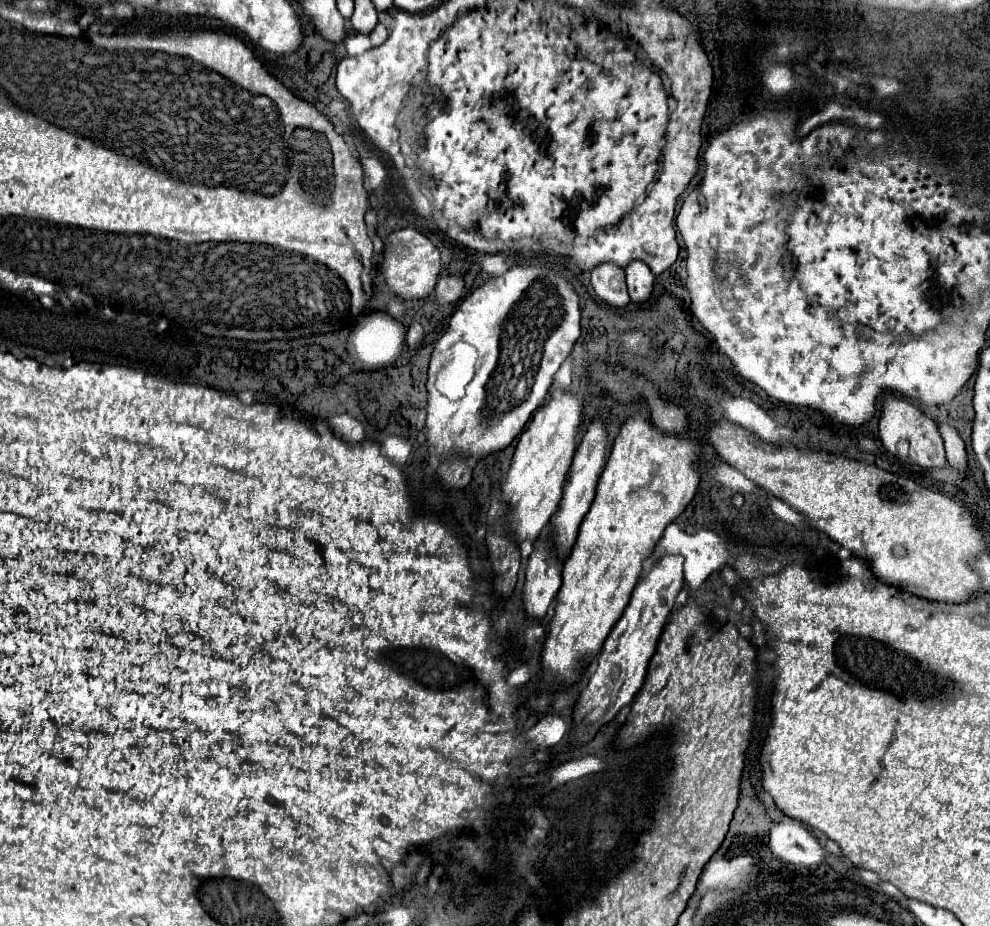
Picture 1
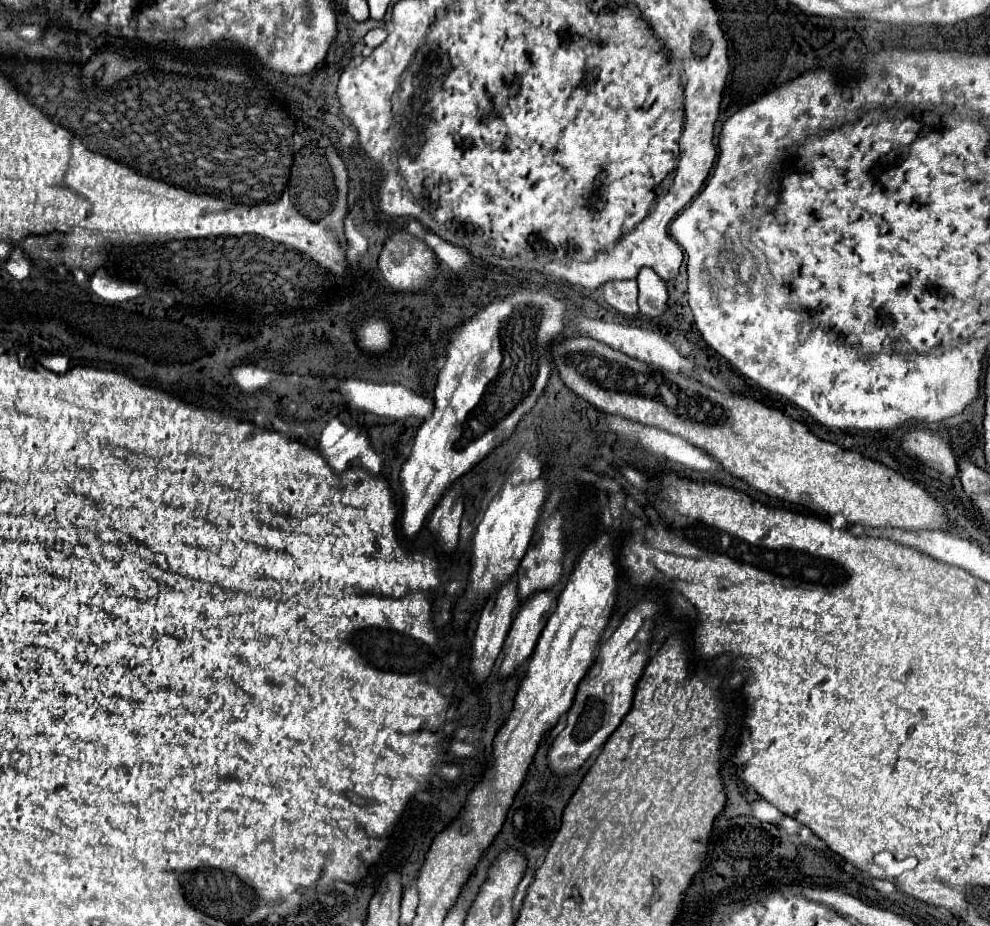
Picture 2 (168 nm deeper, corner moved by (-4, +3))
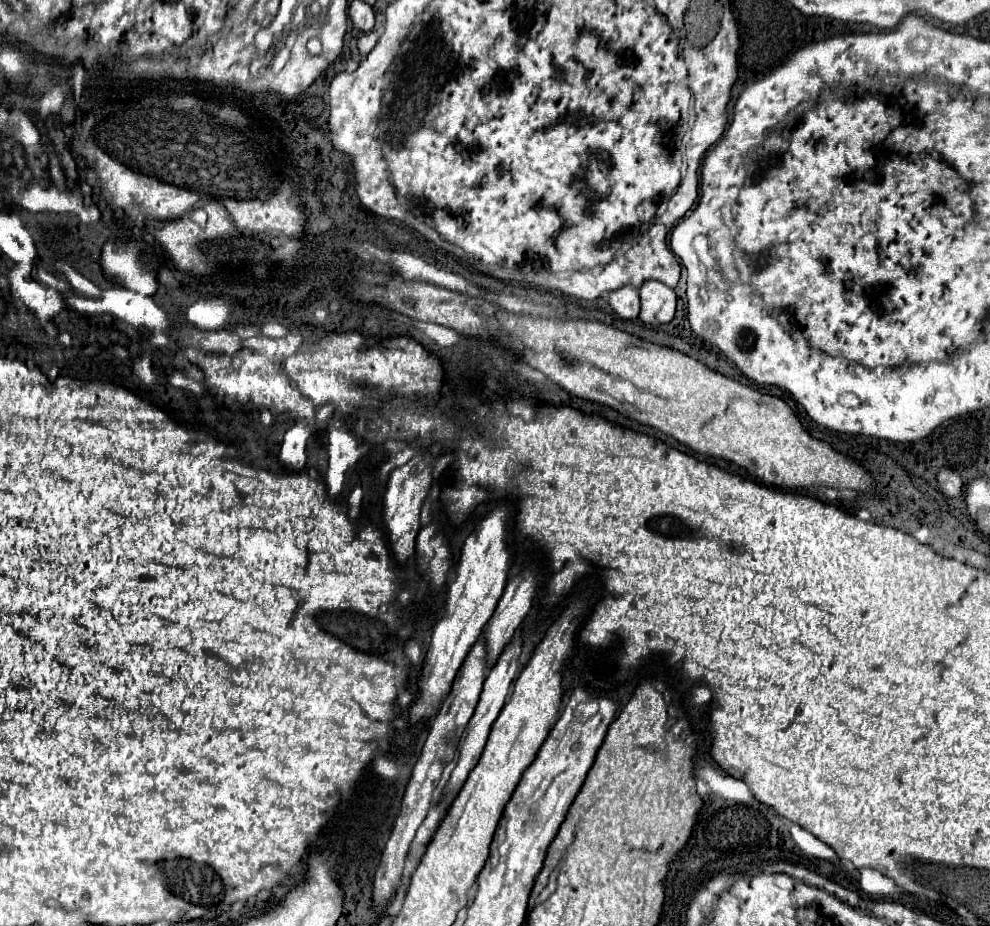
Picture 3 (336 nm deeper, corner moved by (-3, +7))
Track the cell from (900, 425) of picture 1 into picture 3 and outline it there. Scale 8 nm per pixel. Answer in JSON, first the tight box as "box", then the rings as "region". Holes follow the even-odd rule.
{"box":[938,468,964,500],"region":[[[942,468],[938,472],[938,488],[946,498],[952,498],[952,500],[960,498],[964,494],[960,474],[956,470],[950,470],[950,468]]]}

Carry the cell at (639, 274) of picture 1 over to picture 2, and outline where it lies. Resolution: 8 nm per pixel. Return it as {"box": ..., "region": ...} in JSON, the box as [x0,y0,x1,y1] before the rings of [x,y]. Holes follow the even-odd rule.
{"box":[637,268,667,316],"region":[[[643,268],[637,276],[639,284],[639,310],[645,316],[659,316],[667,304],[665,280],[659,278],[651,268]]]}

